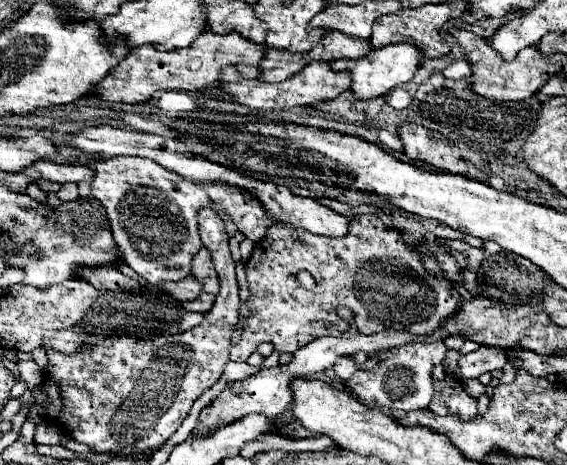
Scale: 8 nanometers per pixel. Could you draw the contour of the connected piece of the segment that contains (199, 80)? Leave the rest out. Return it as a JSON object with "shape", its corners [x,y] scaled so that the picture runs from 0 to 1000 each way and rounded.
{"shape":[[[356,69],[332,103],[296,112],[282,112],[268,95],[254,95],[233,103],[229,116],[166,189],[166,202],[198,219],[243,224],[268,211],[282,194],[356,194],[384,176],[392,146],[402,138],[416,138],[430,168],[455,168],[466,116],[469,95],[441,95],[441,86],[427,86],[420,69],[406,69],[406,77],[377,77],[377,69]]]}

